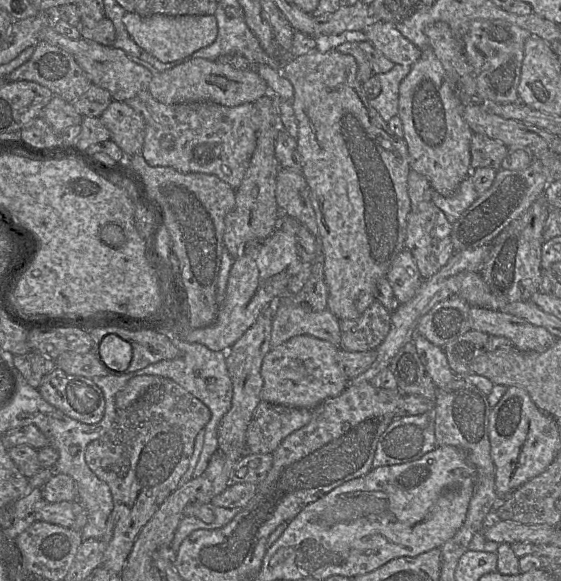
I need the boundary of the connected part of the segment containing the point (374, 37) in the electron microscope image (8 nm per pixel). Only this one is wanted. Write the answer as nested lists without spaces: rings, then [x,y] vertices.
[[[377,21],[367,26],[358,36],[359,40],[370,42],[394,64],[412,66],[421,56],[421,50],[389,22]]]

